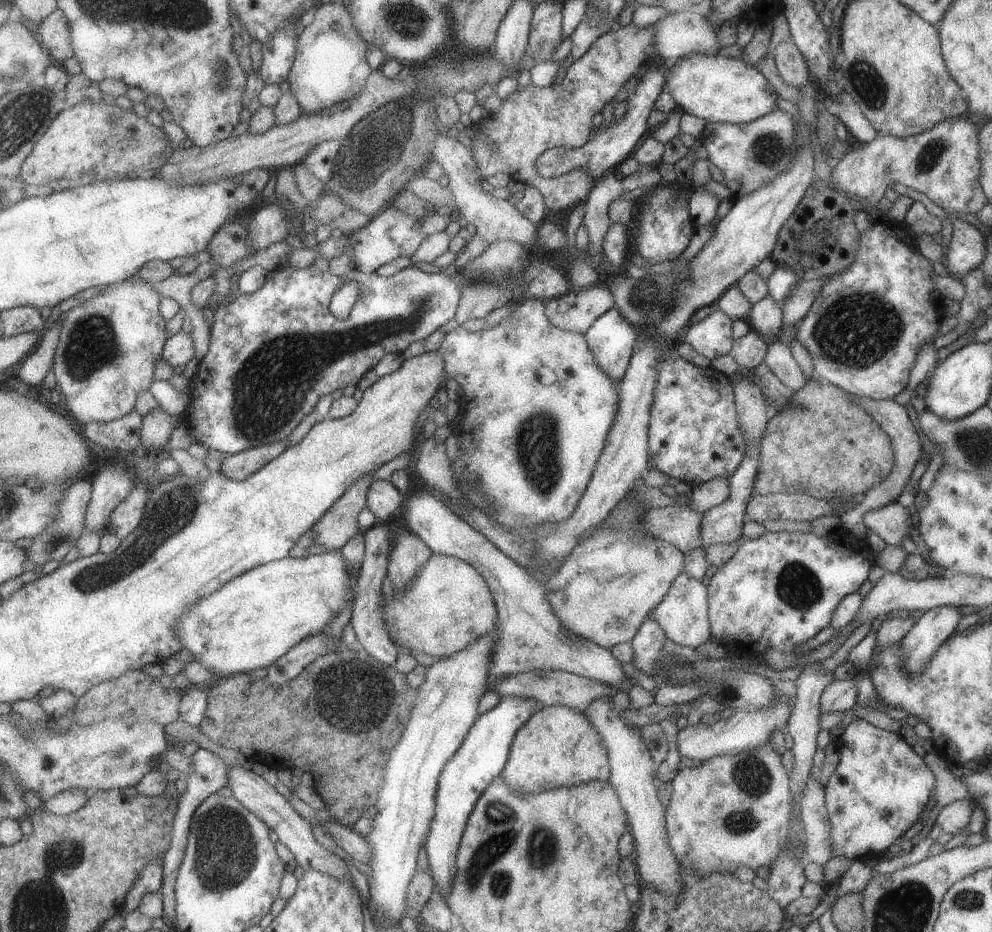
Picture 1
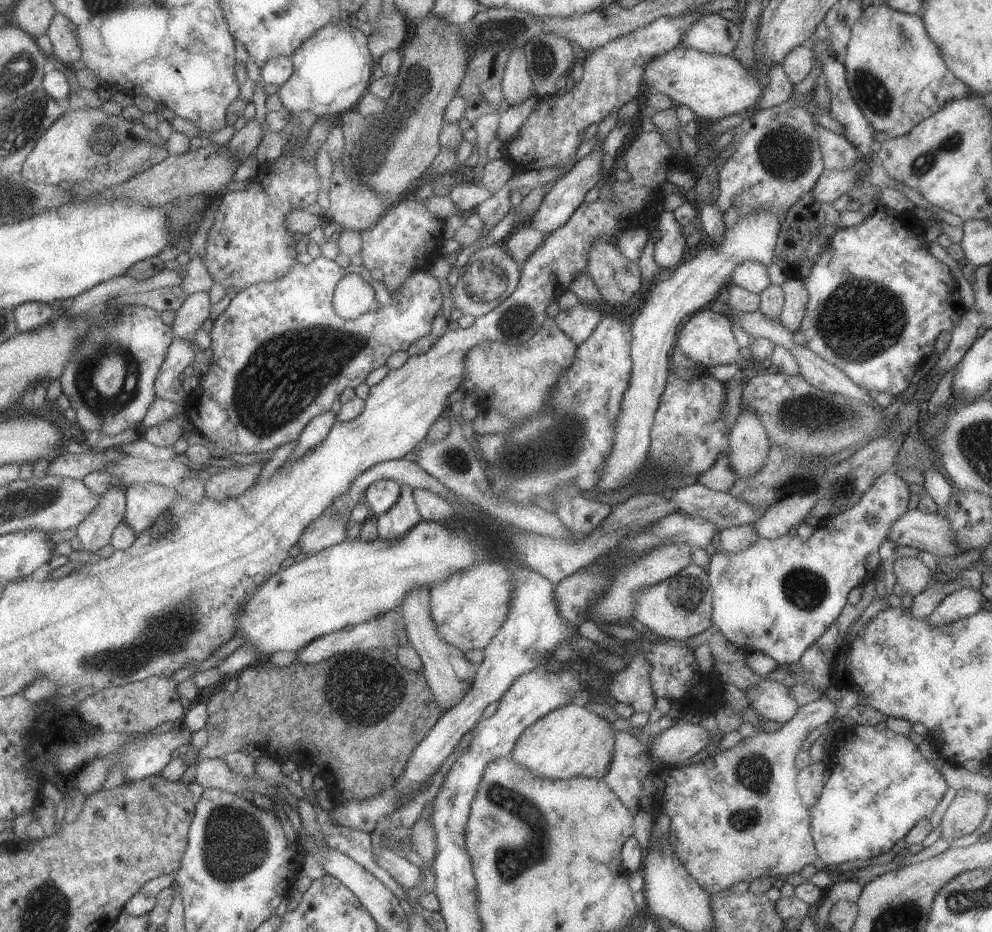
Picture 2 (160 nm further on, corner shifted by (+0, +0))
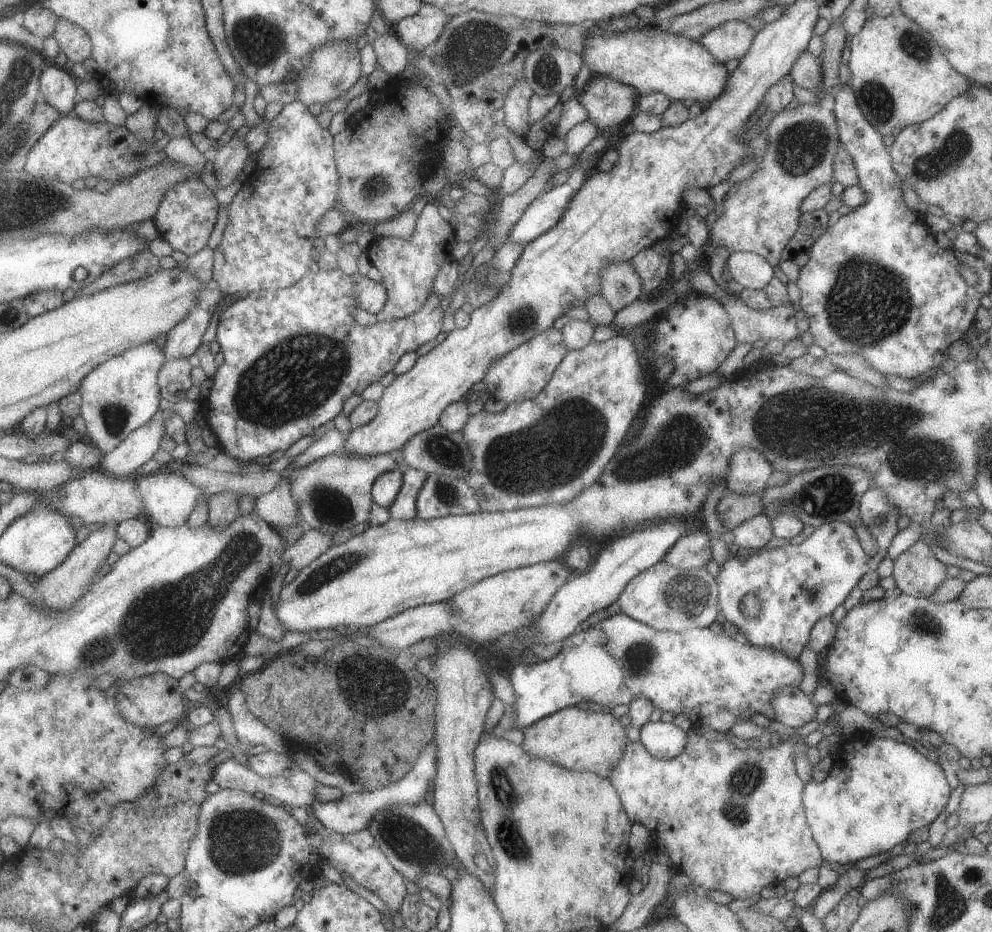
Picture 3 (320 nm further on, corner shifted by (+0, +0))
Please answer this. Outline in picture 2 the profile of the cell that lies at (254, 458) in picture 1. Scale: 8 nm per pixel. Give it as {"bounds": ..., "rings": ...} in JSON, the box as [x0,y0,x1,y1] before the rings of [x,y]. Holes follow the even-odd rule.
{"bounds":[206,463,263,503],"rings":[[[263,463],[241,465],[240,468],[226,468],[211,476],[206,483],[206,496],[223,503],[247,492],[259,478]]]}

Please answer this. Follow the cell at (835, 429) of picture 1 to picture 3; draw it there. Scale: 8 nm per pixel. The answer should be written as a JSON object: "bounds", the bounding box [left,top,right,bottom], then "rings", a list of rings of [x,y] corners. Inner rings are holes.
{"bounds":[715,491,761,531],"rings":[[[726,491],[725,496],[718,501],[715,507],[722,528],[732,531],[742,522],[761,513],[760,492],[757,491],[752,495],[738,495]]]}

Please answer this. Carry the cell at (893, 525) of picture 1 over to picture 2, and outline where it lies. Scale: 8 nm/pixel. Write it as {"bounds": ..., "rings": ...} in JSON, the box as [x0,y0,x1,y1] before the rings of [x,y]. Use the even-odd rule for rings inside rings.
{"bounds":[888,509,963,559],"rings":[[[917,509],[905,511],[888,532],[888,538],[899,546],[912,546],[929,552],[935,559],[963,553],[954,539],[949,521],[939,514]]]}

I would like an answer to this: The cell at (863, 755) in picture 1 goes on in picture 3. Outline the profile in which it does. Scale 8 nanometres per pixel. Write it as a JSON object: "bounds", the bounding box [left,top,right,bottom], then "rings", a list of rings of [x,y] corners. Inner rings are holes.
{"bounds":[802,730,950,865],"rings":[[[861,730],[841,736],[839,742],[840,745],[834,750],[835,758],[828,754],[832,764],[826,778],[821,782],[811,778],[802,788],[805,818],[823,862],[842,865],[868,856],[875,858],[875,855],[887,852],[895,844],[905,843],[911,832],[927,827],[943,811],[950,789],[943,770],[935,761],[905,743],[873,738]]]}

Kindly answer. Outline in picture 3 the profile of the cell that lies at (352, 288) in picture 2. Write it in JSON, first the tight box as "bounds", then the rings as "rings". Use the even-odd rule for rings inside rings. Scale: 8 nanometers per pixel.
{"bounds":[352,199,455,323],"rings":[[[428,199],[411,238],[377,237],[367,250],[371,263],[381,272],[388,292],[385,306],[378,313],[371,312],[369,306],[355,307],[352,313],[363,322],[375,320],[382,323],[404,319],[422,309],[434,292],[435,281],[443,266],[455,262],[455,238],[455,228],[439,214],[438,200]]]}

